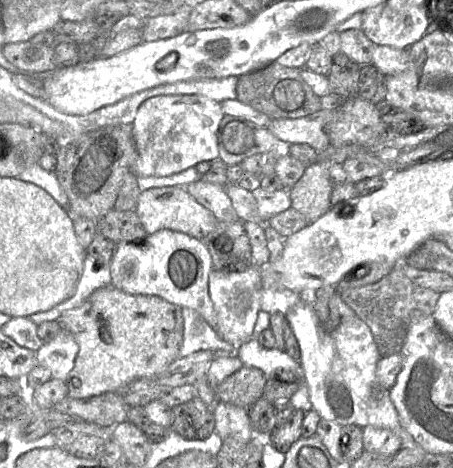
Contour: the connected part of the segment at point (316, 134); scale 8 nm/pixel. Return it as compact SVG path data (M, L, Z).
M315 112L300 118L272 119L267 129L281 145L301 143L310 145L318 152L324 151L327 134L323 132L323 125L327 121L314 115Z

